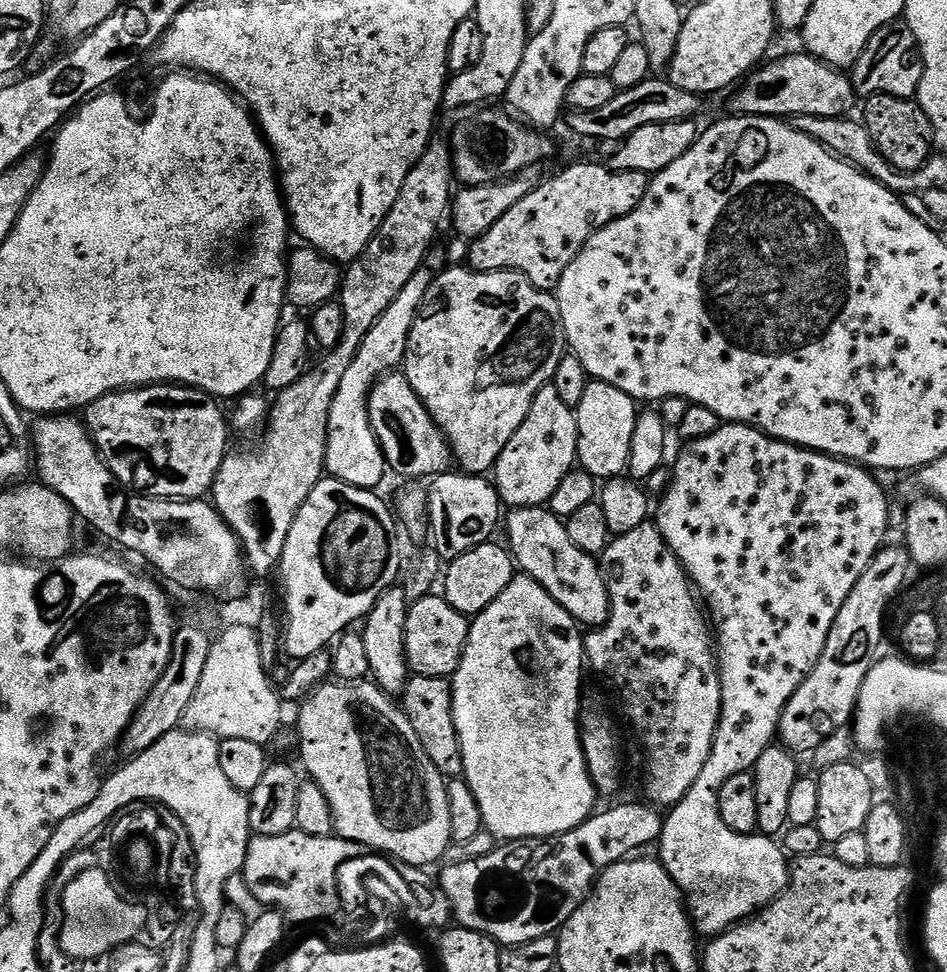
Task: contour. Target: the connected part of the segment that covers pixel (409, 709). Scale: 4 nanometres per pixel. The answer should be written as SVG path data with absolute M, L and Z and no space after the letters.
M413 675L404 691L402 707L406 718L410 718L410 726L414 726L414 734L418 734L418 742L422 742L422 750L426 750L436 769L446 778L463 777L464 763L458 730L454 726L451 683L442 676Z

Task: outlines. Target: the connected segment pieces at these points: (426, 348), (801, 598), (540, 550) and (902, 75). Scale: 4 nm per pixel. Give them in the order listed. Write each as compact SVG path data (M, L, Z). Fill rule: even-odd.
M448 266L441 276L437 275L432 284L426 290L426 298L422 298L422 306L414 318L414 326L410 326L410 338L406 342L406 354L402 365L402 374L410 382L414 394L426 406L426 410L432 416L432 420L444 433L445 440L452 450L455 463L461 464L463 471L468 474L488 474L495 469L496 459L506 450L510 438L526 422L526 414L530 414L530 406L538 394L547 384L551 384L554 378L554 370L562 362L566 354L566 341L564 327L562 326L562 314L558 310L558 302L552 292L543 292L535 288L520 272L473 272L467 266Z
M721 423L714 434L706 434L706 438L687 441L683 445L676 465L671 465L668 487L662 493L660 505L654 508L654 523L662 534L664 541L674 550L678 562L688 574L697 593L702 597L711 619L714 621L714 647L716 663L720 666L720 685L722 686L722 710L718 718L718 730L714 734L714 746L710 750L710 758L706 758L706 766L702 766L702 774L694 781L694 786L677 804L673 804L664 821L664 829L658 841L658 859L664 865L670 878L680 888L680 894L688 910L688 915L695 931L704 938L715 938L727 932L738 923L747 921L749 916L755 916L761 908L772 903L788 885L790 875L790 860L783 847L773 837L763 834L738 834L722 822L722 814L718 810L718 794L722 786L726 786L726 778L734 778L739 772L752 772L758 758L767 748L773 747L780 730L782 710L786 710L786 702L802 686L802 682L814 670L818 658L822 658L822 650L826 646L826 638L830 634L830 626L834 626L834 618L838 618L838 610L842 610L842 602L854 590L858 578L870 566L870 562L885 543L884 535L888 532L888 496L884 488L875 480L869 469L853 464L850 460L841 460L839 456L827 456L824 452L814 452L810 448L797 448L795 444L787 444L752 428L749 424Z
M547 507L513 508L507 513L506 524L507 520L508 540L506 539L506 544L519 571L523 575L537 580L550 594L550 598L554 598L554 602L558 602L576 619L577 624L587 626L589 629L603 628L612 607L608 597L608 588L604 584L604 573L600 570L599 559L590 555L589 552L578 550L578 546L574 546L574 542L570 542L567 523Z
M897 22L882 26L874 34L874 38L866 42L866 50L862 50L858 62L850 69L850 79L857 97L867 98L878 94L890 94L911 100L922 82L923 73L924 63L914 34L909 30L907 23Z

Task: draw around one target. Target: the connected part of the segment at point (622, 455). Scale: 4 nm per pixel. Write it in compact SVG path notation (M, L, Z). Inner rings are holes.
M589 379L586 391L582 393L582 402L578 402L574 411L578 422L576 459L579 467L600 482L623 477L628 470L630 442L634 442L637 401L618 390L618 386L610 386L610 382Z

